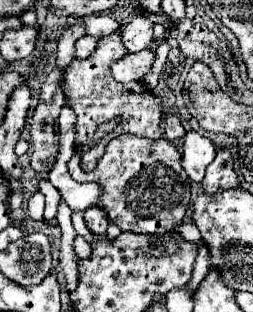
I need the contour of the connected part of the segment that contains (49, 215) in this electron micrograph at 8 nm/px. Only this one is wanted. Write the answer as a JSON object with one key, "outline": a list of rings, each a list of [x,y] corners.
{"outline":[[[44,179],[44,181],[40,183],[40,191],[42,191],[44,197],[46,197],[44,219],[46,219],[46,221],[54,221],[56,211],[58,211],[58,203],[60,203],[60,193],[58,193],[58,189],[56,189],[48,179]]]}

